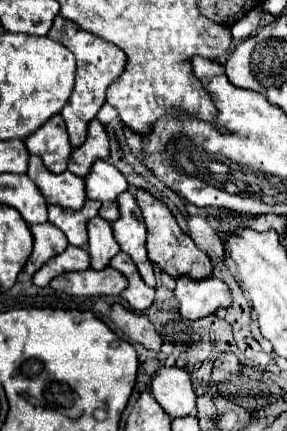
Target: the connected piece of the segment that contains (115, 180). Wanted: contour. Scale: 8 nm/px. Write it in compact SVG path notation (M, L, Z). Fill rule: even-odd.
M97 160L93 168L89 170L89 176L85 178L85 192L87 198L99 200L103 206L99 208L99 216L105 218L107 222L117 220L119 208L117 208L117 196L125 192L127 180L125 176L109 162Z

